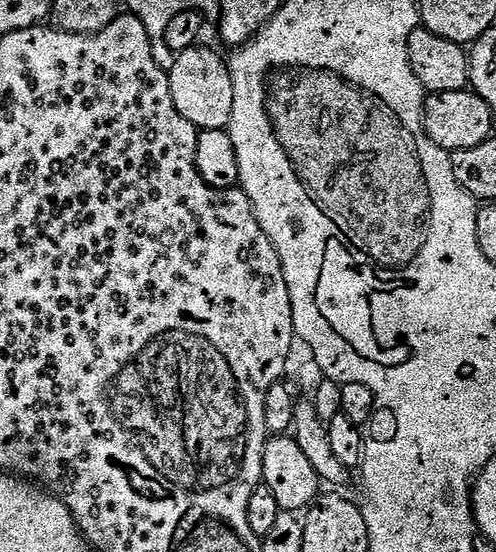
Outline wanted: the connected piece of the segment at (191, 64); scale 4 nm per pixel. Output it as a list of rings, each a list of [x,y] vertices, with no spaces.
[[[196,45],[176,54],[172,67],[169,67],[169,82],[171,83],[172,99],[175,100],[176,110],[188,122],[198,129],[223,129],[228,128],[229,121],[234,111],[234,83],[230,77],[230,71],[226,58],[221,57],[215,50]]]

